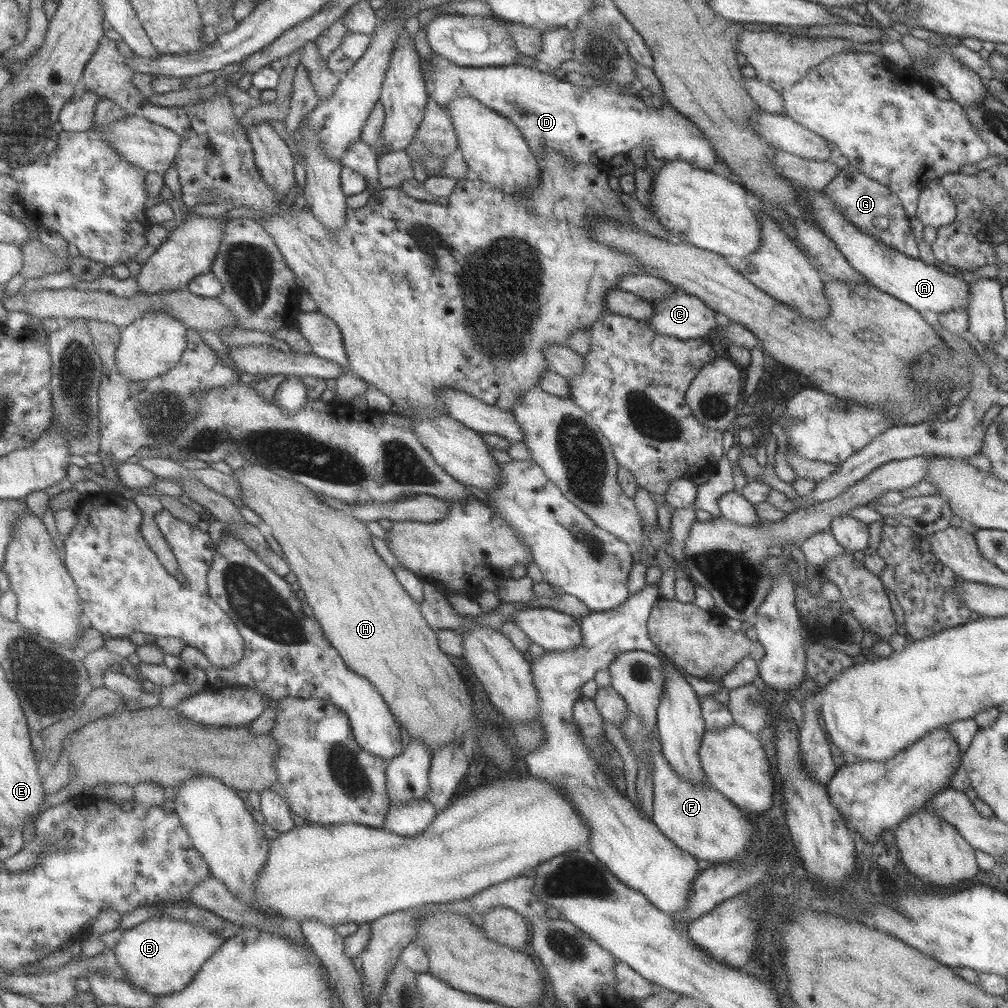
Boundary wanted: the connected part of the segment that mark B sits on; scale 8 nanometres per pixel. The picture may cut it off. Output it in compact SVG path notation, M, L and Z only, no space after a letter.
M156 916L124 931L115 951L131 983L149 994L163 996L185 990L225 942L223 936L206 927L172 917Z

